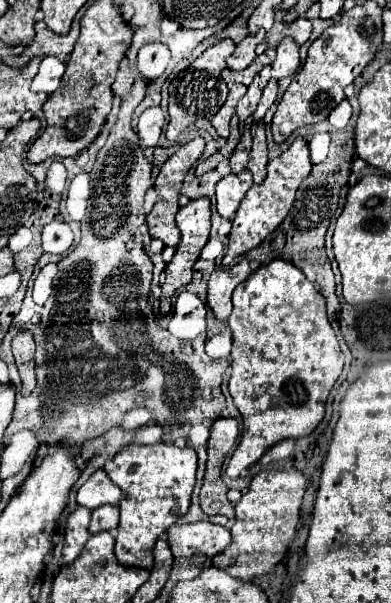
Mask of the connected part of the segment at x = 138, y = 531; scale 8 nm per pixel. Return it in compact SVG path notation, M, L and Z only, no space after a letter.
M168 443L126 445L114 457L116 469L110 479L122 489L120 523L116 535L116 559L128 567L152 569L152 549L156 539L186 515L190 495L196 483L196 451L192 447L176 447Z

